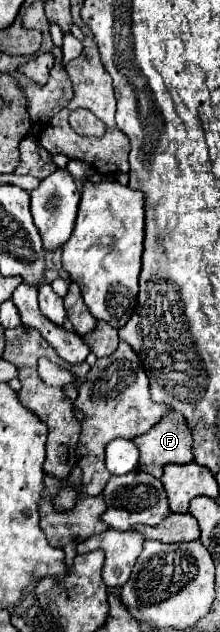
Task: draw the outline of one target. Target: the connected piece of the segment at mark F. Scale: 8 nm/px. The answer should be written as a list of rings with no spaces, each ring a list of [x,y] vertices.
[[[168,411],[150,431],[134,437],[134,443],[140,451],[138,469],[154,477],[160,477],[162,467],[168,463],[194,461],[190,429],[176,411]]]

